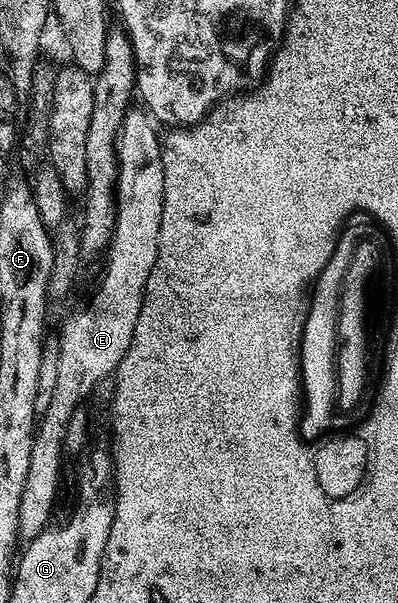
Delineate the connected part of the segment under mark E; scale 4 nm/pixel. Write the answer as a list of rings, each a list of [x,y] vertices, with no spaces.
[[[129,108],[121,120],[121,127],[116,136],[116,157],[120,161],[116,176],[116,226],[112,232],[112,242],[103,258],[104,274],[96,285],[88,305],[81,309],[73,308],[63,318],[64,330],[60,333],[58,344],[58,379],[54,383],[52,392],[47,398],[48,406],[43,406],[42,416],[36,426],[32,438],[30,451],[30,469],[26,471],[26,483],[22,487],[22,495],[18,503],[18,523],[16,524],[19,536],[25,542],[30,542],[42,532],[53,520],[52,507],[56,501],[56,491],[60,487],[60,455],[64,446],[64,432],[67,423],[74,417],[76,408],[83,403],[84,397],[92,393],[92,388],[99,381],[113,376],[126,351],[132,342],[134,327],[138,323],[140,308],[144,302],[144,288],[150,279],[150,271],[154,271],[154,263],[158,259],[158,235],[162,231],[162,207],[164,206],[164,168],[160,151],[162,137],[154,124],[153,118],[143,108]]]

